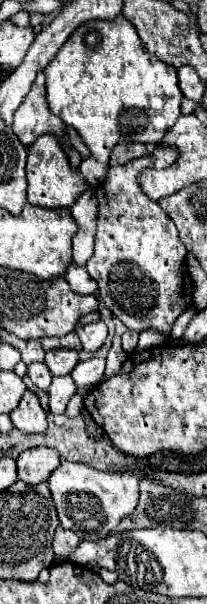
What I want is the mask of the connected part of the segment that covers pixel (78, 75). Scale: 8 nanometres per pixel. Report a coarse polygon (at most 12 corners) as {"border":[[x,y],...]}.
{"border":[[130,20],[84,22],[44,70],[104,184],[120,142],[182,116],[174,66]]}

